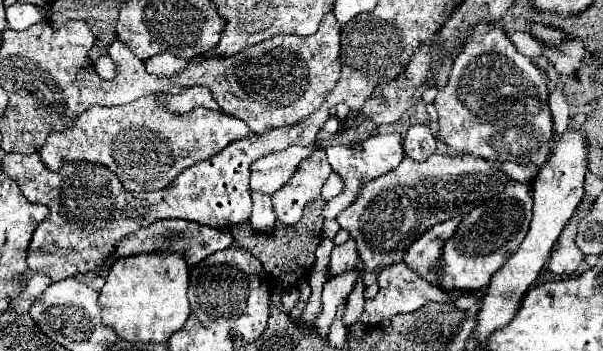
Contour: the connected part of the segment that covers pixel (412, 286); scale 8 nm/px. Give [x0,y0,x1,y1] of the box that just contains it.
[360,263,482,325]

